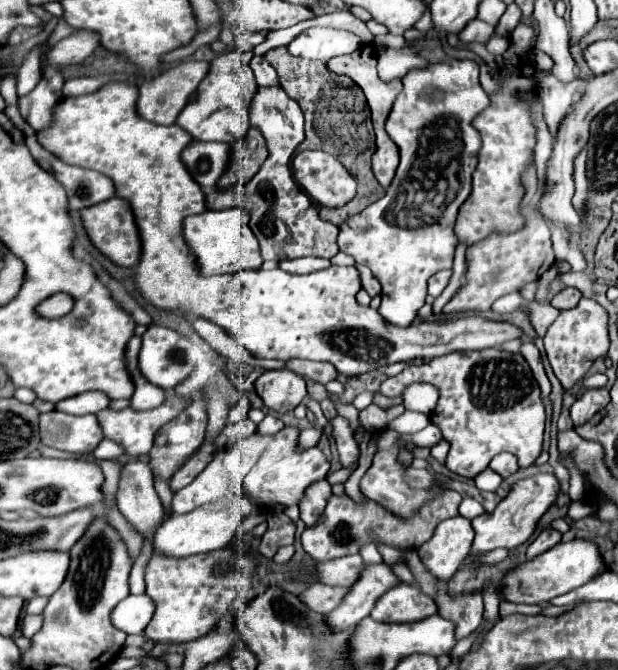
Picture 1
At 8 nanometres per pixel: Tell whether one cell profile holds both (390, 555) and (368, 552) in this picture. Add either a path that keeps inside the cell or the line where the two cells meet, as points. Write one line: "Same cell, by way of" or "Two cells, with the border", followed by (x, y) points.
Two cells, with the border (376, 543), (377, 549), (380, 552), (384, 562)

